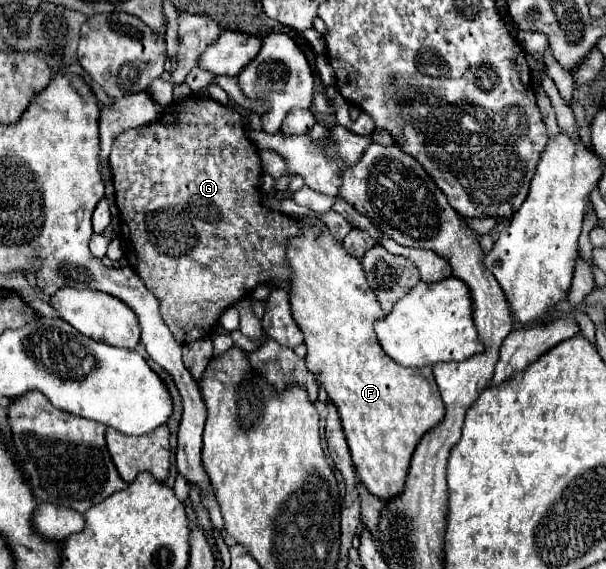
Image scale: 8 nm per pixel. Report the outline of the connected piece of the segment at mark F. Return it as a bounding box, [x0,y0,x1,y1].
[287,218,445,500]

